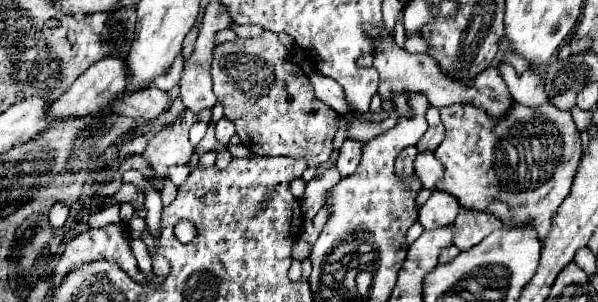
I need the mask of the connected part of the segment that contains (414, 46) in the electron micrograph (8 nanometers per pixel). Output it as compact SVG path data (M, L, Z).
M414 37L414 39L406 39L404 49L406 49L406 51L410 51L410 53L428 53L428 49L430 49L430 47L424 43L424 39L422 39L422 37Z

